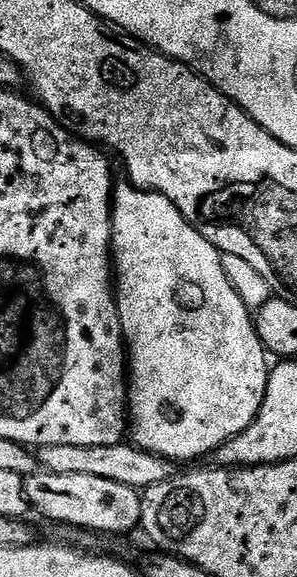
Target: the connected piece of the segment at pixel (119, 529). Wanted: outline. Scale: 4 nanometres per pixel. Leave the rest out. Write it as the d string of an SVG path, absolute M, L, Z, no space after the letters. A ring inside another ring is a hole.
M37 473L27 476L26 497L31 510L52 519L53 524L65 523L87 531L101 531L103 535L123 536L140 527L141 492L135 487L118 485L118 481L106 481L106 477L82 477L82 473Z

